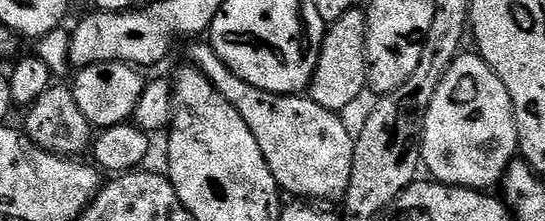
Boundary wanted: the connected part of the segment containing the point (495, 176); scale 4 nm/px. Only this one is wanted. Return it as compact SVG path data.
M462 52L455 63L451 63L447 75L443 75L443 83L439 83L435 99L431 99L431 107L425 116L421 160L427 173L429 169L428 176L443 185L489 191L492 190L492 185L502 184L509 164L518 153L515 115L511 107L511 95L507 95L507 87L499 83L499 75L495 75L495 71L491 71L491 67L487 67L487 63L476 52Z

